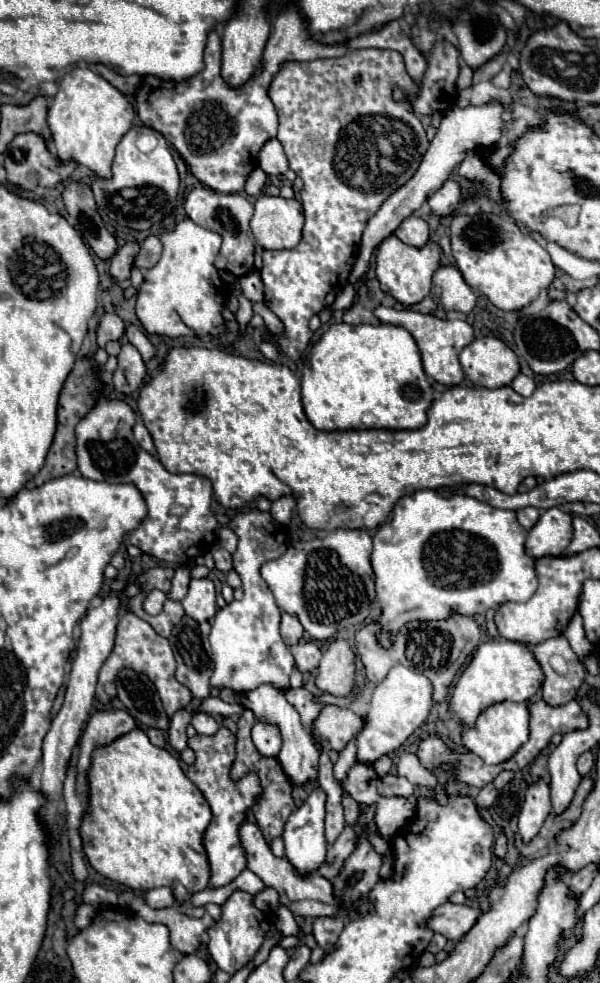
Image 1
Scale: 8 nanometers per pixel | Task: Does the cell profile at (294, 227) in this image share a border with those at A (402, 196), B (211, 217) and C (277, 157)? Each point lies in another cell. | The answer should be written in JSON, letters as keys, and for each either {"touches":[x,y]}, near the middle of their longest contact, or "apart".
{"A":"apart","B":{"touches":[250,225]},"C":"apart"}

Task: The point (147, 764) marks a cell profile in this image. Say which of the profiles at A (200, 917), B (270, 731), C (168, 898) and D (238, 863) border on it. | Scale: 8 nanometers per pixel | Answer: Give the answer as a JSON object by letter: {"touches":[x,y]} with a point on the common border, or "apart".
{"A":{"touches":[131,889]},"B":"apart","C":{"touches":[163,886]},"D":{"touches":[206,827]}}

